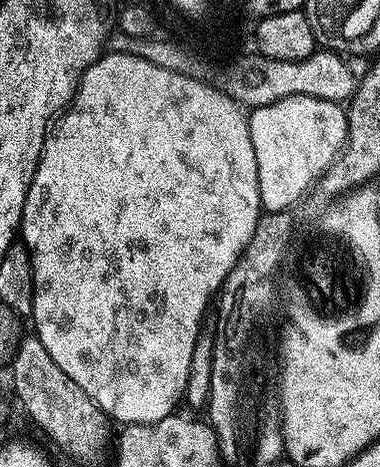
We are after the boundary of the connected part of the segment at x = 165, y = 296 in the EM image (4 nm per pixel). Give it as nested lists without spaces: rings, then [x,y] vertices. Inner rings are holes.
[[[108,51],[100,56],[97,62],[93,62],[93,66],[89,66],[85,70],[85,74],[79,79],[79,88],[75,92],[75,99],[71,101],[66,111],[52,123],[45,138],[41,158],[37,162],[37,170],[33,174],[33,182],[29,186],[29,194],[25,198],[25,210],[21,225],[21,240],[22,243],[26,244],[27,251],[31,254],[31,269],[33,270],[33,306],[30,314],[30,319],[35,320],[33,332],[34,335],[38,336],[41,346],[45,346],[45,350],[49,350],[49,358],[53,358],[53,362],[57,362],[57,366],[61,366],[61,370],[65,370],[65,374],[69,374],[69,378],[73,378],[73,382],[77,382],[77,386],[81,386],[81,390],[85,390],[85,394],[89,394],[89,398],[93,398],[93,402],[97,402],[97,406],[107,417],[120,425],[152,424],[161,418],[172,415],[178,409],[175,407],[178,406],[179,400],[181,404],[187,391],[189,366],[193,362],[193,346],[197,342],[199,328],[208,315],[207,303],[210,300],[212,303],[216,299],[217,293],[225,282],[226,275],[232,270],[259,225],[263,203],[257,182],[257,154],[253,154],[253,138],[249,134],[248,119],[248,113],[237,101],[227,97],[221,90],[212,84],[207,84],[204,80],[186,77],[185,74],[174,73],[173,70],[162,69],[161,66],[155,66],[153,62],[146,61],[145,58],[135,57],[133,54]]]

